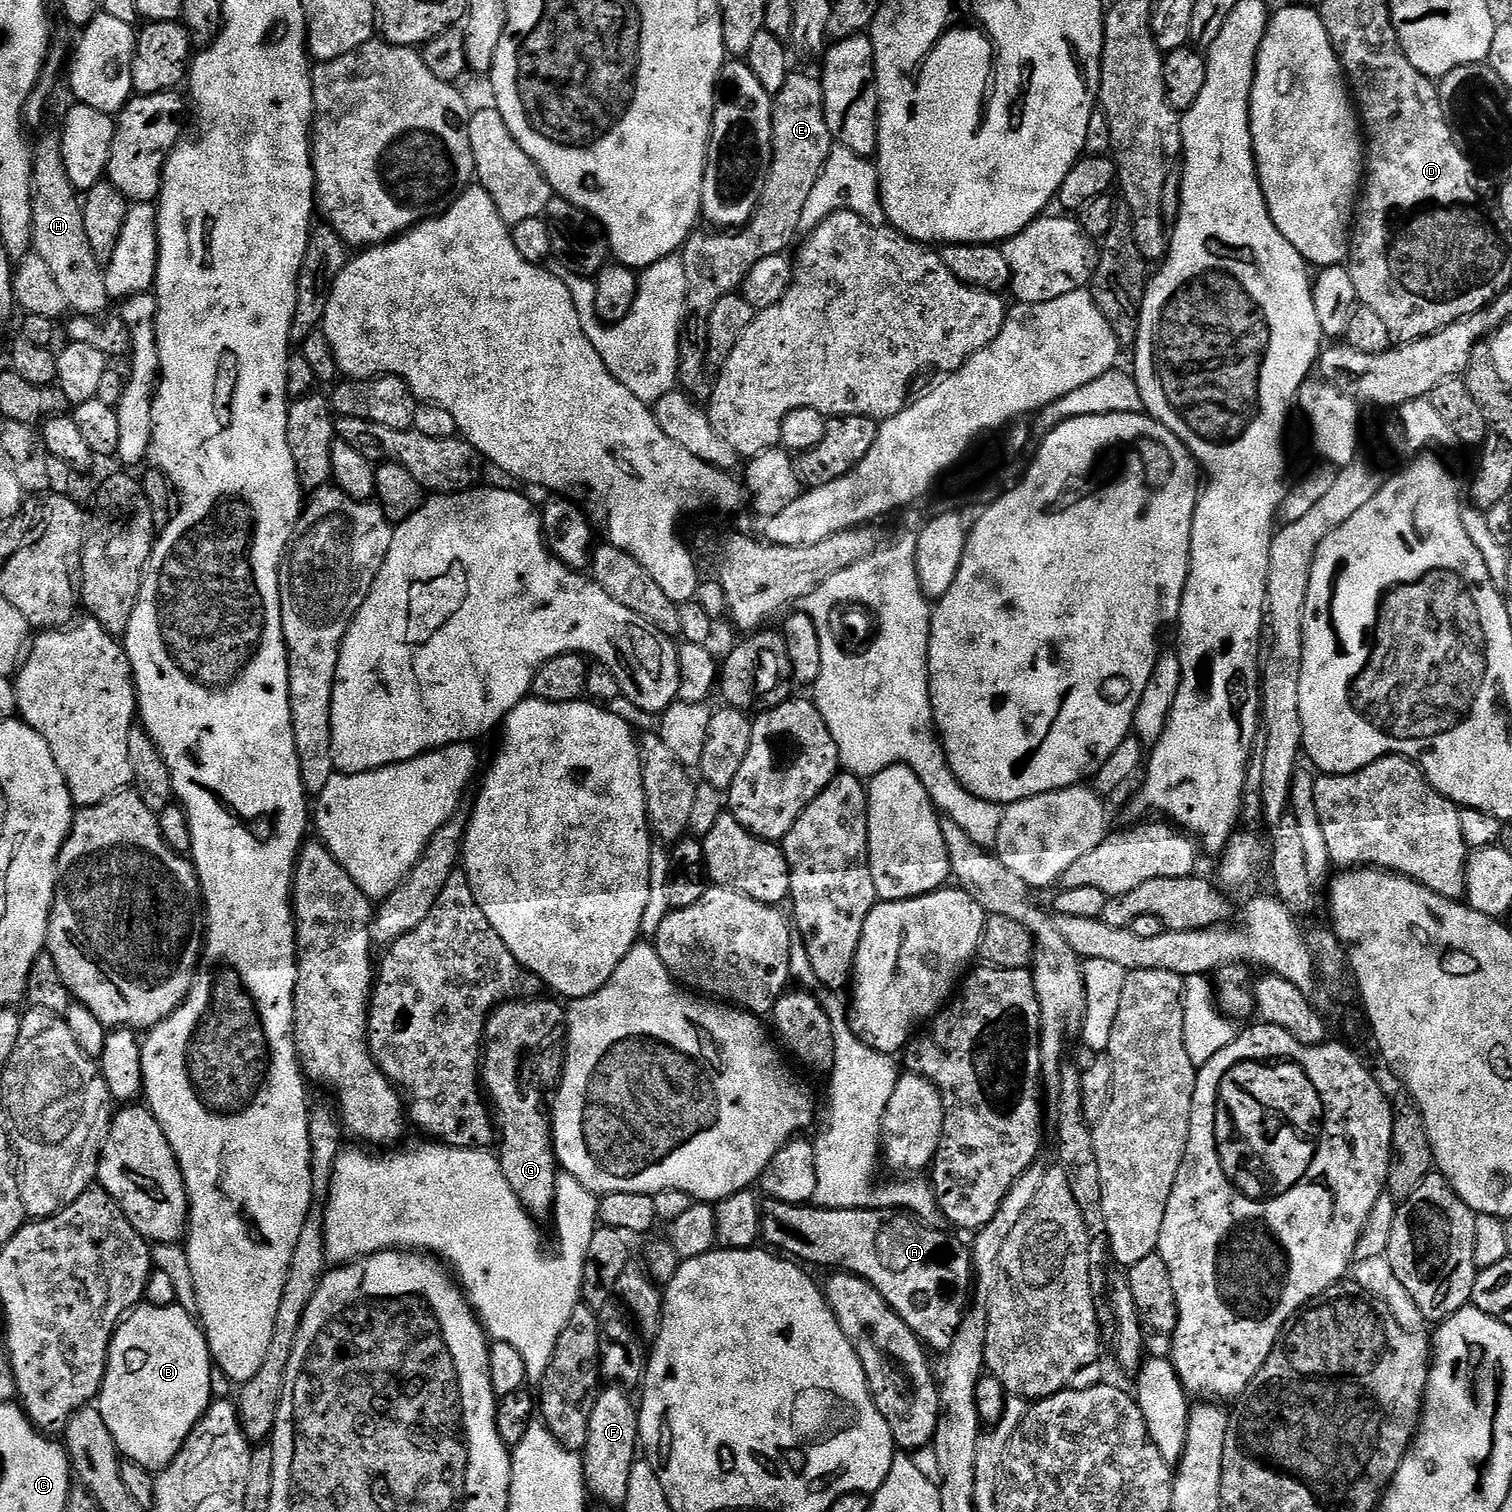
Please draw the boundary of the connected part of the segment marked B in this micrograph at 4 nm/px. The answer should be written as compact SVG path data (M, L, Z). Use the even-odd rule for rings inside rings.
M144 1302L133 1308L120 1321L119 1328L116 1329L115 1334L112 1336L112 1344L108 1347L108 1369L104 1375L104 1381L100 1387L100 1395L98 1397L98 1409L102 1416L102 1421L106 1424L106 1428L110 1430L110 1434L113 1435L119 1455L125 1461L149 1470L163 1470L167 1468L175 1456L180 1453L184 1443L188 1441L190 1433L196 1429L196 1424L204 1417L209 1404L213 1403L212 1372L214 1373L214 1361L212 1359L212 1352L208 1348L208 1337L203 1327L198 1323L197 1317L191 1311L184 1309L179 1303L174 1303L170 1306L154 1306Z

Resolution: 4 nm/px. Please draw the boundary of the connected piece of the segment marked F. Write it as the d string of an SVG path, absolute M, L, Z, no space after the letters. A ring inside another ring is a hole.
M608 1386L601 1389L595 1399L589 1420L589 1432L582 1451L584 1483L588 1494L610 1505L621 1507L629 1488L629 1471L637 1459L636 1446L642 1420L639 1409L630 1400L625 1389Z

